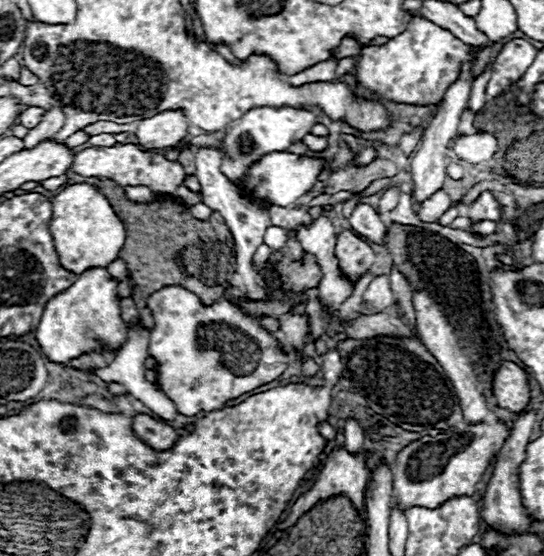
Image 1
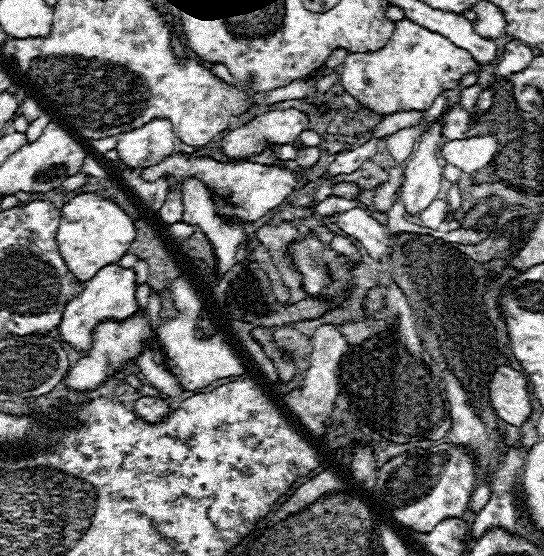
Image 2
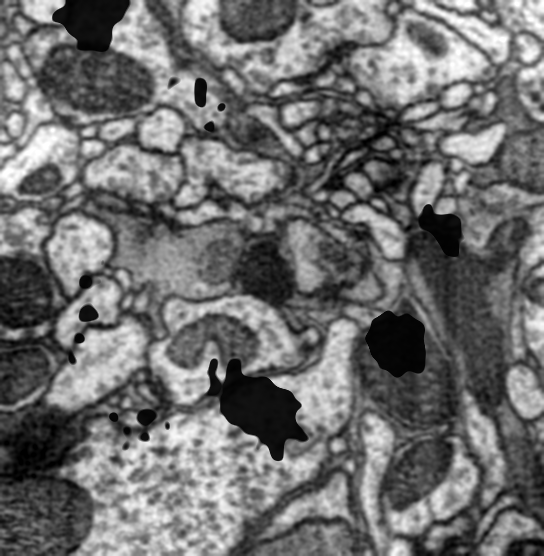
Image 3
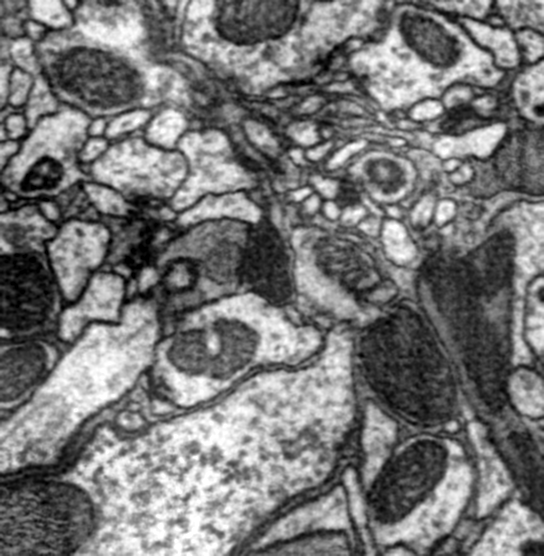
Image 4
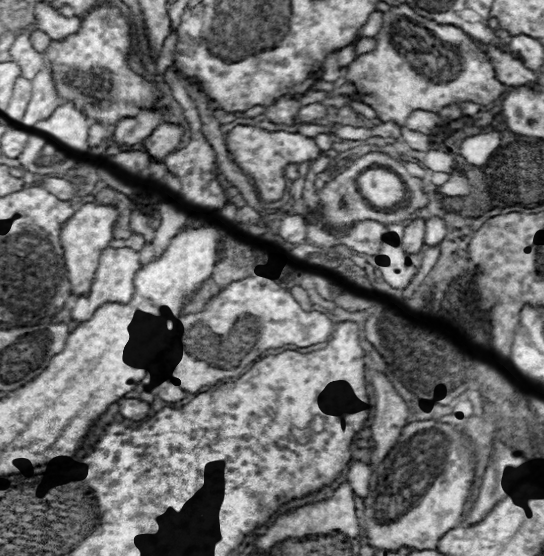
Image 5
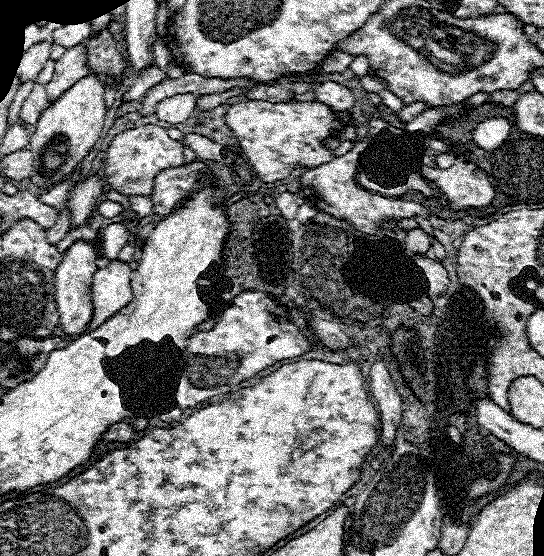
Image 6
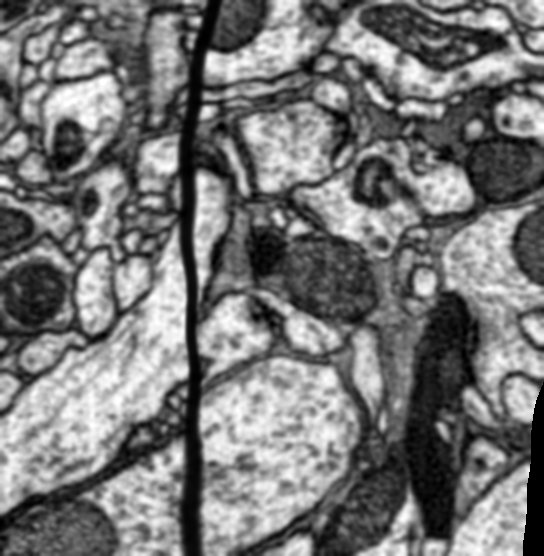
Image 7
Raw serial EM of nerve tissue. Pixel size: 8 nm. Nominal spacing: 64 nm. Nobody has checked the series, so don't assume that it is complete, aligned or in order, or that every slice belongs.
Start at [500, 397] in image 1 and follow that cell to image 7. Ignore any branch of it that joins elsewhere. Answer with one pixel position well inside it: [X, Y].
[526, 402]

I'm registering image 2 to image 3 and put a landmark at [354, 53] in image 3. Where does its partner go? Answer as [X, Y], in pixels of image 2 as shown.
[347, 60]

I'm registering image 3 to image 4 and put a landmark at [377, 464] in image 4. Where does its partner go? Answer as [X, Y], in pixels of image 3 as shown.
[377, 464]

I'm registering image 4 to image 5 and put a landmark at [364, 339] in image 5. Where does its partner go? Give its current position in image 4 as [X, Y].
[355, 356]

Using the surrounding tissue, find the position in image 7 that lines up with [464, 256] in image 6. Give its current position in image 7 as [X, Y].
[447, 255]

